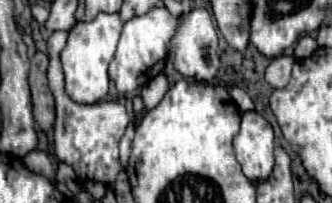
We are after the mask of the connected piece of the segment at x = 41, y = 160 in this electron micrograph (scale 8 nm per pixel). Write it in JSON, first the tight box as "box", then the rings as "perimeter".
{"box":[23,151,55,183],"perimeter":[[[31,151],[29,155],[23,157],[23,163],[29,171],[37,171],[39,175],[45,175],[51,183],[55,183],[55,167],[43,151]]]}

